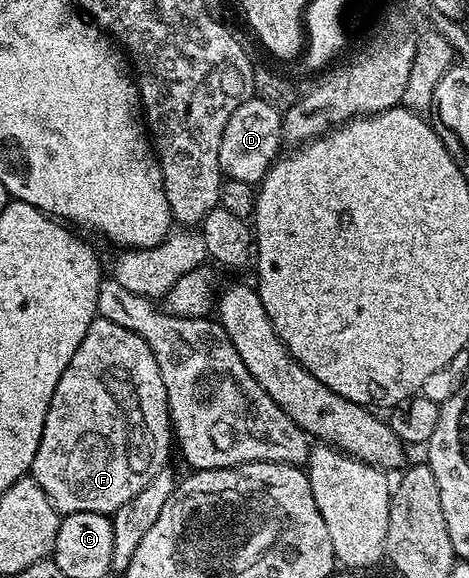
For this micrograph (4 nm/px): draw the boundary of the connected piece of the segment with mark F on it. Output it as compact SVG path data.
M95 317L84 333L84 341L72 353L68 369L56 381L56 393L48 405L40 449L32 461L29 474L48 493L48 501L62 515L100 513L113 516L120 505L132 501L156 473L167 470L172 451L170 406L160 377L160 365L152 357L152 349L136 333L112 321Z

